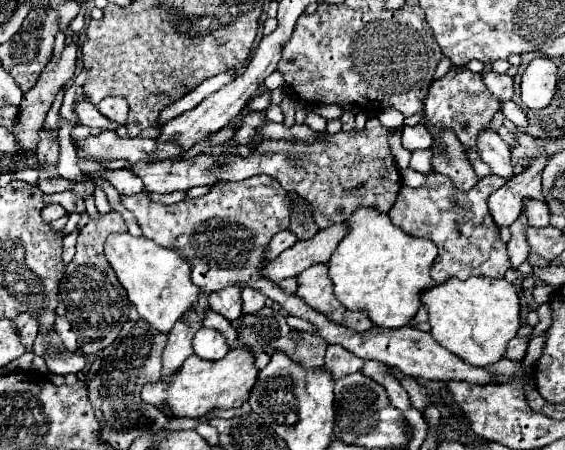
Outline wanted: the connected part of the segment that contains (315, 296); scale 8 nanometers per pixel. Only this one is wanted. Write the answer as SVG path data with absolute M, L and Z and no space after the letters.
M313 264L311 268L307 268L299 276L295 276L295 280L299 284L297 296L305 304L309 304L313 310L327 316L329 320L333 320L345 328L351 328L355 332L365 332L373 326L373 322L365 314L347 310L345 306L339 304L339 300L333 294L333 284L327 276L325 264Z

